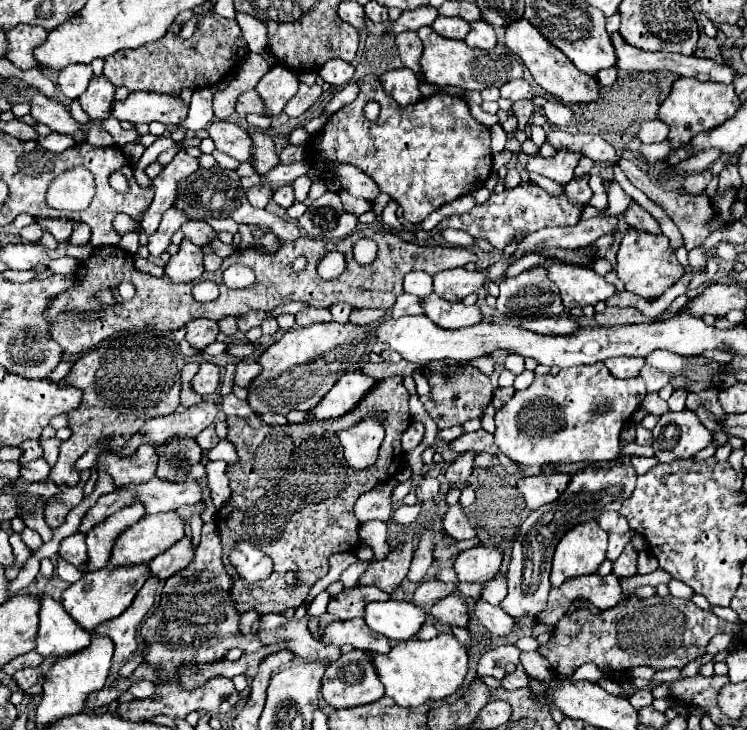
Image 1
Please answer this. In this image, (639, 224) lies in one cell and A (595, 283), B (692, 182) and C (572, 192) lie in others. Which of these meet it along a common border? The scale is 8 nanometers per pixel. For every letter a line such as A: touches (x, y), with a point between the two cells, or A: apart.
A: apart
B: apart
C: apart

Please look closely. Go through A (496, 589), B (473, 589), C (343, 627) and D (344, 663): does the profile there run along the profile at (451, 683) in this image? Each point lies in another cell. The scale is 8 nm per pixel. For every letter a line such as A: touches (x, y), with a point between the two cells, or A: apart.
A: apart
B: apart
C: touches (381, 652)
D: touches (376, 673)

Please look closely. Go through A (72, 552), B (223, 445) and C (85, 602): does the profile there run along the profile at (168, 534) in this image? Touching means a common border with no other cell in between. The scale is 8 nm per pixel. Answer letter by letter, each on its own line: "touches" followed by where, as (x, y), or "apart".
A: apart
B: apart
C: touches (128, 565)

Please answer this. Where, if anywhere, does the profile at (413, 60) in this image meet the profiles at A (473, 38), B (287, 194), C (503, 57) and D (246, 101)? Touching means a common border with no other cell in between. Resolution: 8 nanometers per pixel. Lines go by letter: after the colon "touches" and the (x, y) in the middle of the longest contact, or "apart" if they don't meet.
A: apart
B: apart
C: touches (422, 48)
D: apart

